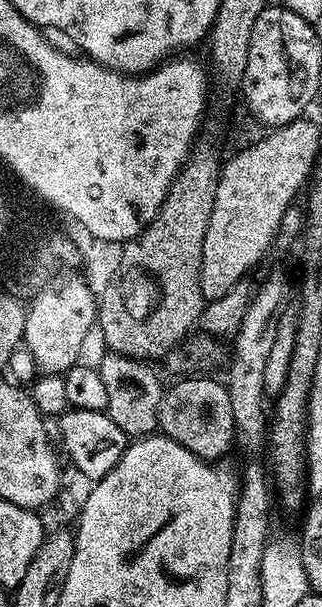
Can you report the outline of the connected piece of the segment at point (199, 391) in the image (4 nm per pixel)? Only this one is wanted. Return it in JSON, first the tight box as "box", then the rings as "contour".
{"box":[159,376,235,461],"contour":[[[208,376],[182,378],[174,386],[169,385],[159,404],[159,431],[174,439],[204,461],[219,461],[235,441],[233,409],[230,405],[227,385]]]}

